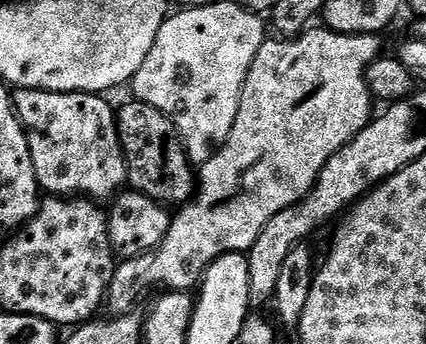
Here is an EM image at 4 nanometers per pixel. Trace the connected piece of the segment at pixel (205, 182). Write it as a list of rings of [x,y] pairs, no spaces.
[[[310,27],[304,33],[290,37],[288,39],[266,39],[261,44],[259,51],[255,55],[255,59],[251,63],[251,71],[247,71],[247,79],[243,83],[243,91],[239,99],[239,111],[235,115],[235,123],[231,127],[231,131],[227,135],[227,139],[222,145],[217,146],[216,153],[211,159],[207,159],[205,165],[200,166],[199,180],[195,185],[195,192],[184,205],[180,206],[172,214],[169,222],[169,230],[157,248],[152,249],[150,253],[144,253],[138,257],[126,257],[113,270],[113,278],[109,284],[109,292],[107,294],[107,309],[109,305],[109,313],[113,315],[130,314],[133,304],[144,295],[148,289],[157,289],[165,291],[189,291],[200,282],[205,269],[215,259],[219,259],[225,253],[244,253],[248,254],[249,248],[255,243],[255,239],[259,239],[259,231],[263,231],[263,227],[267,227],[267,223],[271,223],[271,219],[275,219],[275,215],[279,215],[279,211],[283,211],[287,207],[296,205],[298,201],[311,192],[313,185],[317,181],[317,176],[321,174],[321,168],[327,163],[327,159],[331,159],[331,155],[335,155],[344,145],[348,143],[352,137],[359,135],[359,131],[363,131],[369,125],[371,118],[374,116],[375,106],[374,98],[371,96],[367,83],[365,82],[365,68],[369,66],[376,57],[382,56],[381,37],[371,33],[337,33],[334,29],[328,27]]]

